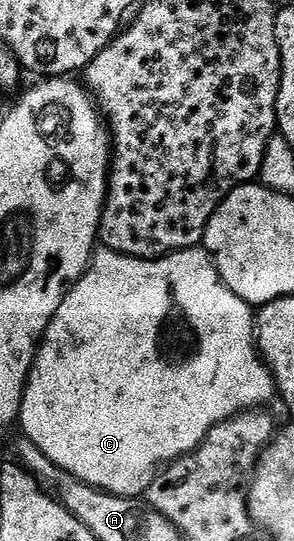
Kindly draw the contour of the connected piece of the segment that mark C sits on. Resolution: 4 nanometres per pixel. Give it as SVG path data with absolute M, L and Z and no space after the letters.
M96 250L90 267L65 297L65 301L61 301L61 309L57 309L53 321L47 326L47 332L43 334L43 342L35 354L35 363L23 394L22 418L27 418L35 426L33 438L41 453L45 453L45 457L49 457L49 461L61 469L73 473L79 482L88 483L111 495L130 499L142 496L162 468L196 451L218 423L224 423L242 411L266 408L267 402L276 398L275 379L259 354L255 337L256 318L251 304L237 297L237 293L223 284L223 278L206 250L174 251L162 259L134 259L116 251Z

